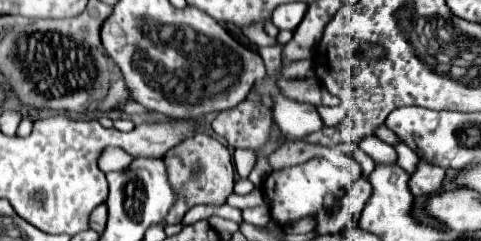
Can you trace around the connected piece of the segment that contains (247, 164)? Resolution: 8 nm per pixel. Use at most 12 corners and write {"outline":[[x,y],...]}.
{"outline":[[234,150],[234,164],[242,164],[240,176],[254,168],[254,150]]}

